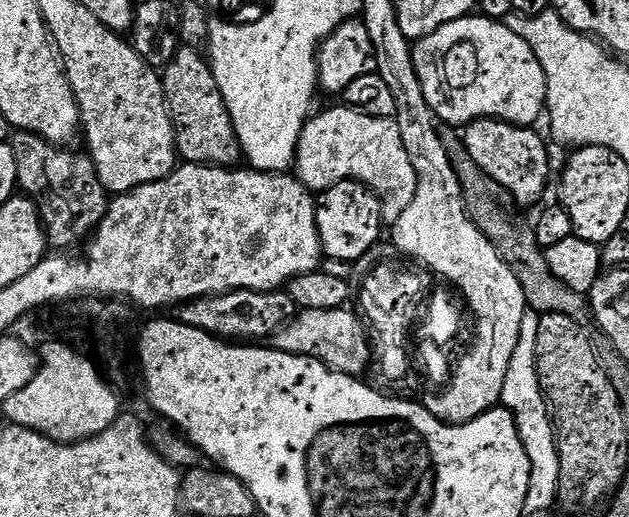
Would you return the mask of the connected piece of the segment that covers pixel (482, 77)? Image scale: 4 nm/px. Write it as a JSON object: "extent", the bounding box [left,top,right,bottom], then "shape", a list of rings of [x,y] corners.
{"extent":[415,16,547,128],"shape":[[[470,16],[443,24],[443,28],[416,43],[415,61],[417,75],[423,84],[423,96],[427,96],[427,104],[442,123],[450,122],[453,126],[464,128],[478,118],[495,118],[498,122],[532,127],[533,121],[546,113],[547,84],[543,68],[535,52],[531,52],[531,44],[515,36],[515,32],[504,21]]]}

